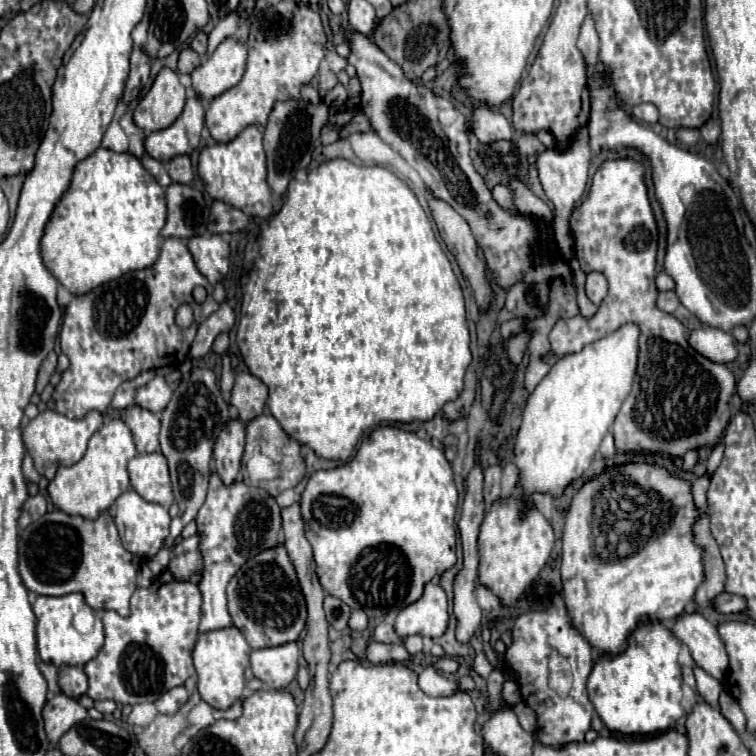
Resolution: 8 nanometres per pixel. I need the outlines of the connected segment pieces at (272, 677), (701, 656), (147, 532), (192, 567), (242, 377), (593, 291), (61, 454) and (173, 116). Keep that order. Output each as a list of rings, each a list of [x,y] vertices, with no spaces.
[[[292,641],[276,647],[256,649],[250,655],[250,665],[254,677],[258,677],[270,689],[284,689],[294,681],[298,671],[298,645]]]
[[[702,613],[682,615],[672,631],[690,649],[698,667],[718,681],[724,679],[728,673],[728,655],[716,627]]]
[[[126,491],[120,499],[116,499],[116,503],[110,507],[110,515],[118,527],[120,539],[124,543],[124,549],[142,557],[142,559],[152,559],[162,547],[166,537],[170,535],[170,515],[168,509],[158,505],[158,503],[150,503],[146,499],[142,499],[136,491]]]
[[[196,533],[188,539],[182,539],[182,543],[174,547],[174,557],[170,559],[168,571],[178,581],[200,583],[204,573],[204,557],[200,551],[200,541],[202,541],[202,535]]]
[[[238,373],[230,403],[238,409],[242,421],[252,421],[262,415],[268,401],[268,387],[250,373]]]
[[[588,273],[586,295],[594,305],[600,305],[608,293],[608,281],[602,273]]]
[[[52,409],[42,411],[38,417],[34,417],[28,423],[28,427],[22,433],[24,445],[26,445],[28,453],[30,453],[30,457],[34,459],[36,471],[40,475],[44,475],[46,479],[52,479],[60,465],[78,463],[86,453],[90,437],[102,427],[102,423],[104,423],[104,417],[98,411],[88,413],[84,419],[68,419],[66,415],[60,415],[60,413],[52,411]]]
[[[164,67],[152,89],[142,97],[134,111],[134,123],[146,133],[170,127],[182,113],[186,103],[186,89],[180,83],[180,75]]]

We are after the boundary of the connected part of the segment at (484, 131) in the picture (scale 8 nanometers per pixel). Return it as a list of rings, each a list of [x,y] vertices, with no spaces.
[[[480,105],[470,109],[470,113],[472,113],[472,133],[478,137],[480,143],[490,145],[494,141],[512,137],[512,125],[500,111],[490,109],[488,105]]]

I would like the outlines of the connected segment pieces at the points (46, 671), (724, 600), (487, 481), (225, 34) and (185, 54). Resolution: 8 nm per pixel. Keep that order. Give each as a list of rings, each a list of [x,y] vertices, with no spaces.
[[[39,663],[38,667],[47,681],[49,692],[55,695],[61,693],[57,683],[60,669],[57,666],[49,663]]]
[[[722,593],[714,599],[714,609],[724,613],[724,615],[738,615],[746,609],[746,599],[740,595],[730,595],[730,593]]]
[[[490,465],[484,471],[484,501],[486,501],[486,505],[494,503],[500,497],[500,473],[502,473],[500,465]]]
[[[236,13],[236,17],[234,15],[230,15],[230,17],[226,17],[226,19],[222,19],[214,29],[212,29],[212,33],[208,35],[208,55],[212,55],[214,51],[216,51],[216,47],[224,41],[224,39],[228,39],[228,37],[232,37],[234,33],[236,33],[236,21],[238,21],[238,13]]]
[[[184,49],[178,59],[178,73],[192,73],[200,63],[202,59],[192,49]]]

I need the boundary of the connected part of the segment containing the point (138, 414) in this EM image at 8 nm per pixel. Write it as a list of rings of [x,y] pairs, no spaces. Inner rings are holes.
[[[134,405],[130,409],[130,415],[126,417],[126,425],[130,427],[130,431],[134,435],[138,453],[152,453],[160,447],[160,441],[158,441],[160,417],[156,413]]]

